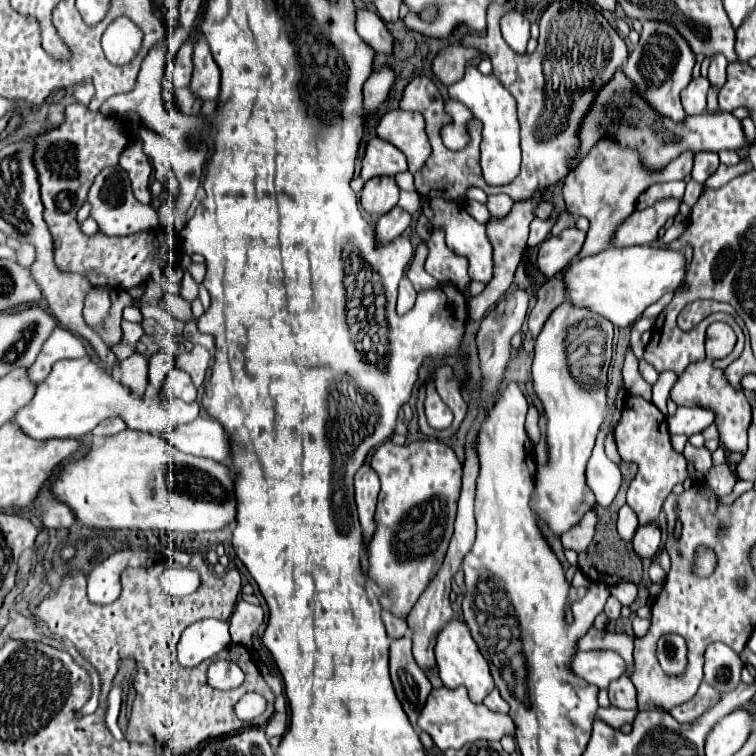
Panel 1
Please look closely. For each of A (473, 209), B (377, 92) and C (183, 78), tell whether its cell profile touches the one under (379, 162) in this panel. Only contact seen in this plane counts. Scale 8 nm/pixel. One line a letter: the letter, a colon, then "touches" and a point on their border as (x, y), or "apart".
A: apart
B: apart
C: apart

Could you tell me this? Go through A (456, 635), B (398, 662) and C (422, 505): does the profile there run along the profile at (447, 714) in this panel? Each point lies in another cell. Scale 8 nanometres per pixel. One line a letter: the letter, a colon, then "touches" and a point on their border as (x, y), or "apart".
A: touches (467, 693)
B: touches (421, 711)
C: apart

